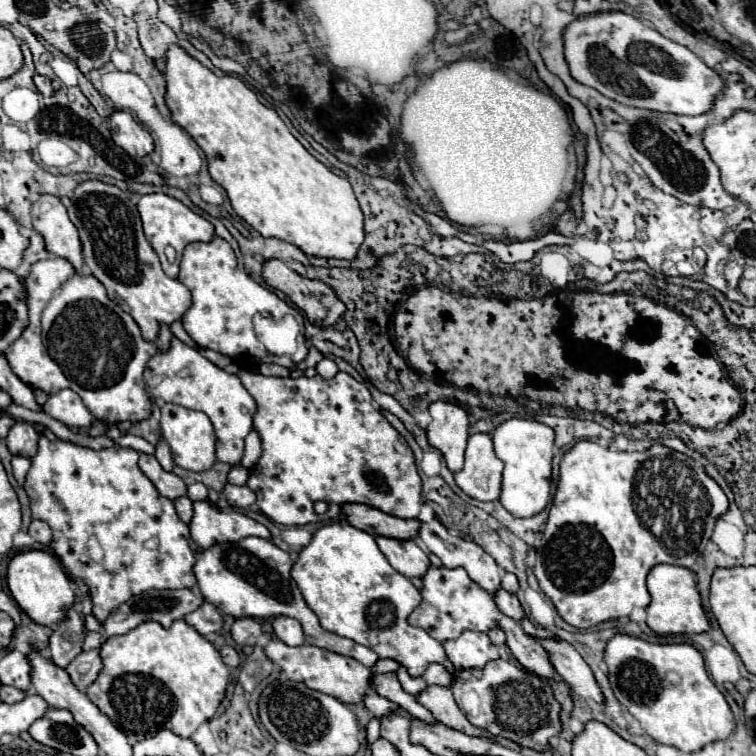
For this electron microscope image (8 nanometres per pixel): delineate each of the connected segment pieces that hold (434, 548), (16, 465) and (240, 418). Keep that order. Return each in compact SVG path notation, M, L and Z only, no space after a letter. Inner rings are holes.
M435 518L431 524L421 524L421 534L419 534L421 542L435 554L439 556L439 560L443 562L445 568L463 568L469 578L473 582L477 582L483 590L487 590L489 594L493 594L493 590L497 590L497 586L501 586L501 570L499 566L495 564L495 560L481 548L477 546L475 542L469 542L469 540L463 540L455 534L451 534L439 518Z
M13 456L11 466L13 466L13 476L15 476L17 484L21 486L25 482L25 474L29 470L29 460L17 460L17 456Z
M173 336L169 348L155 354L147 362L143 380L149 386L153 398L161 398L163 402L205 412L219 440L217 460L231 466L237 466L241 462L243 440L253 428L253 410L257 410L257 404L253 402L253 396L241 386L241 380L235 374L227 374L225 370L217 368L213 362L201 356L195 348L183 344L181 340Z

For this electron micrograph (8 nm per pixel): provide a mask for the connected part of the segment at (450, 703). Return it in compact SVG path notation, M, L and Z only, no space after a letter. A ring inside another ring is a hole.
M427 686L425 690L421 690L417 694L417 702L423 704L437 722L445 722L447 726L453 726L455 730L461 730L469 736L491 738L491 734L487 730L475 728L473 724L467 722L465 714L461 714L459 706L453 700L451 688L447 688L447 686Z

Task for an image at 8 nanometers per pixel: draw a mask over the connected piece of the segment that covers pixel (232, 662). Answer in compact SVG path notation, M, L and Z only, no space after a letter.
M229 646L221 648L221 658L223 658L227 668L237 668L239 666L239 654L233 648L229 648Z

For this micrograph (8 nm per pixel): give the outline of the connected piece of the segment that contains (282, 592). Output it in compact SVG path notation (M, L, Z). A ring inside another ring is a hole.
M243 538L233 544L215 544L207 550L201 550L197 554L195 576L203 598L233 618L289 616L301 622L305 638L313 646L355 658L365 666L371 666L375 660L379 660L377 654L373 654L373 650L369 650L367 646L357 646L355 642L349 642L347 638L341 638L333 632L325 632L321 628L317 616L313 614L313 610L309 610L309 606L305 606L305 600L289 574L291 566L291 556L277 548L271 540Z

